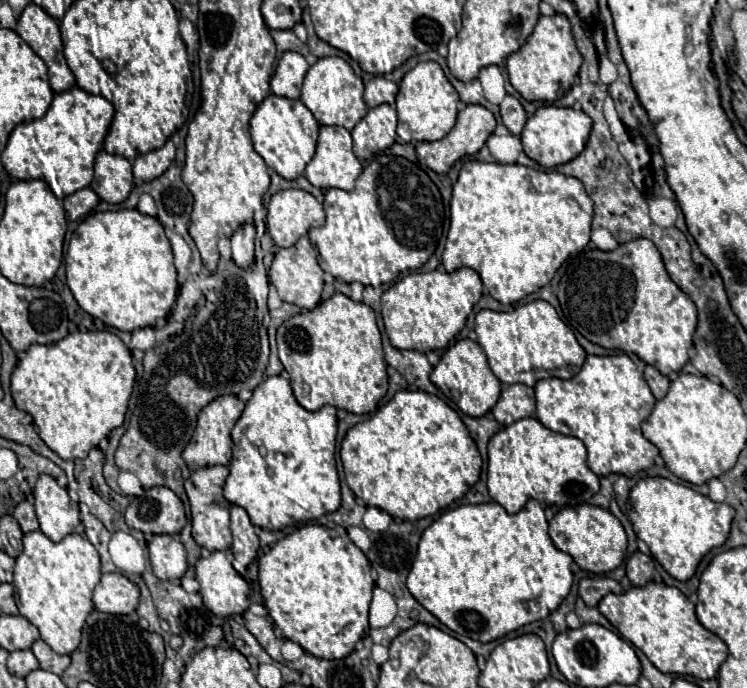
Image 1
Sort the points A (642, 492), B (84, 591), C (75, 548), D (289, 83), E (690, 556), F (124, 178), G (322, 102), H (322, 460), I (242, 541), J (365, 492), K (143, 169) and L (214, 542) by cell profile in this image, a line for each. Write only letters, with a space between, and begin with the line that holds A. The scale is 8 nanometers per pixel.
A E
B C
D
F
G
H
I
J
K
L

